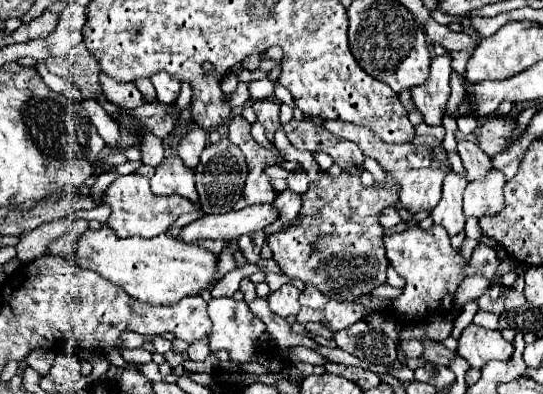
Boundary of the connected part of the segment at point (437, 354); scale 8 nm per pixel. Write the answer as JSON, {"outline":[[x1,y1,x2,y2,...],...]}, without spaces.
{"outline":[[425,339,423,345,425,345,423,359,427,359,429,363,437,363,437,365,447,365,447,363,451,363,451,359,453,359,453,351,449,351,447,347,443,347,441,343]]}

